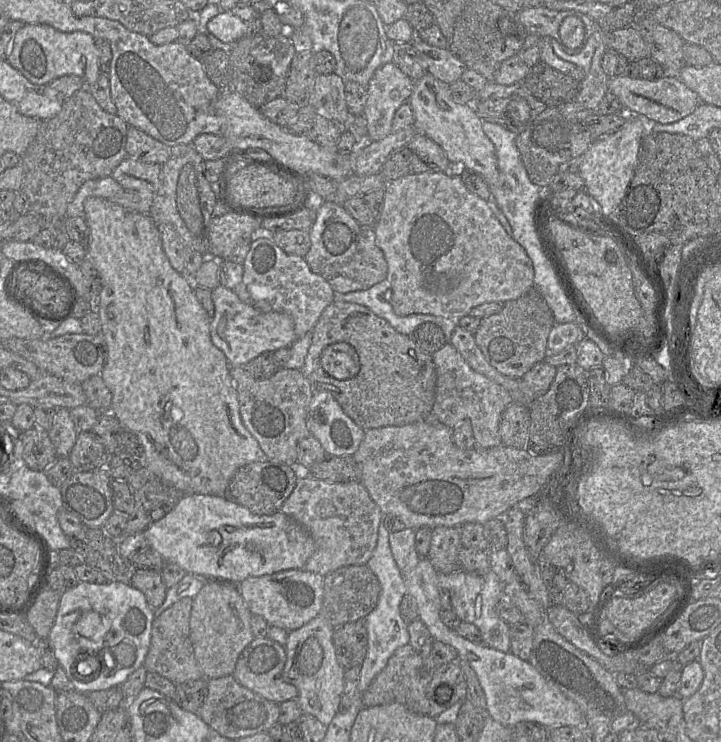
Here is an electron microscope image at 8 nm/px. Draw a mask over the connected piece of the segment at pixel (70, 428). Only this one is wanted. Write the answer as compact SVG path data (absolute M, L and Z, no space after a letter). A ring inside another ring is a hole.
M55 409L53 424L48 431L58 457L69 457L78 436L79 431L73 422L70 410Z

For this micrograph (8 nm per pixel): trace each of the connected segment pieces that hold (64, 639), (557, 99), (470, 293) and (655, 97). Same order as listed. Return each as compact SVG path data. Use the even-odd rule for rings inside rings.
M111 580L105 584L81 581L61 594L48 639L59 665L70 680L71 689L86 694L121 687L136 669L144 666L155 618L155 611L145 595L126 581ZM100 653L103 655L103 666ZM89 656L99 658L85 662L83 658Z
M540 60L529 69L522 87L546 107L557 108L575 100L580 82Z
M411 172L387 182L384 192L383 210L373 228L388 264L390 303L397 315L427 314L457 321L483 303L504 304L534 289L533 266L526 252L505 232L486 201L465 187L460 176Z
M627 75L616 76L609 79L608 91L620 100L623 109L629 114L646 117L661 124L679 121L691 114L701 103L700 97L679 78L667 75L653 80Z

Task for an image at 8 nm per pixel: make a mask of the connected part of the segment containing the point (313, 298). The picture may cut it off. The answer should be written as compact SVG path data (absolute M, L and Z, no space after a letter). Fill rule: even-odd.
M260 233L252 240L243 269L242 283L233 291L243 302L262 311L283 312L291 316L297 339L313 330L322 312L336 299L332 286L312 271L304 257L286 253L266 233Z

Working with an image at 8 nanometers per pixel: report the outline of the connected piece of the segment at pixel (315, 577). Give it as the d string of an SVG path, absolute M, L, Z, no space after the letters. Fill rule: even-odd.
M290 569L248 577L238 584L238 589L252 614L262 616L269 625L293 631L320 615L324 594L324 576L305 569Z

